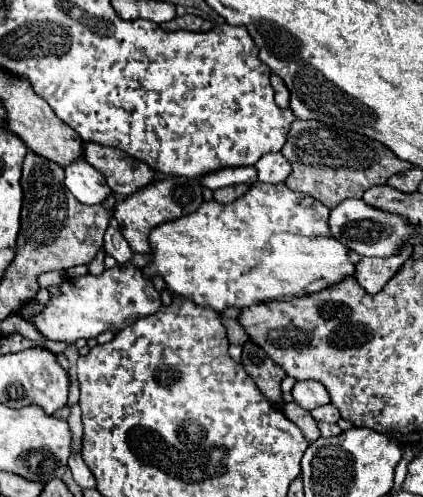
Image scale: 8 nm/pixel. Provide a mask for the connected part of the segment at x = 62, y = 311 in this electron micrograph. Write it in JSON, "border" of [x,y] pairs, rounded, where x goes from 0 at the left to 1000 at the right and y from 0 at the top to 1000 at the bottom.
{"border":[[[305,527],[248,543],[239,555],[206,551],[191,559],[158,559],[139,584],[144,592],[121,596],[116,616],[78,640],[78,652],[87,652],[106,680],[163,692],[187,680],[225,680],[248,664],[281,668],[300,660],[300,652],[314,652],[338,636],[366,632],[381,620],[376,588],[362,579],[357,567],[343,563],[333,543]]]}

